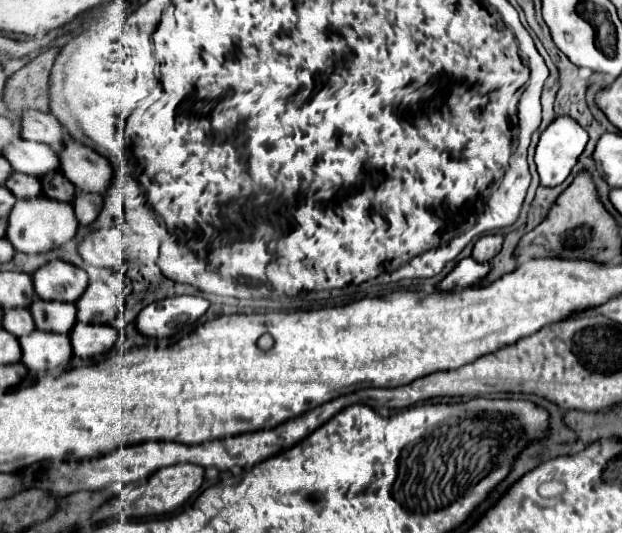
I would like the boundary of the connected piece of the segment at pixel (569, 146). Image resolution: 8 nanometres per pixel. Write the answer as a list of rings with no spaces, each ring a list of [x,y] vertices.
[[[557,117],[539,139],[535,163],[543,187],[561,185],[585,149],[587,131],[571,117]]]

